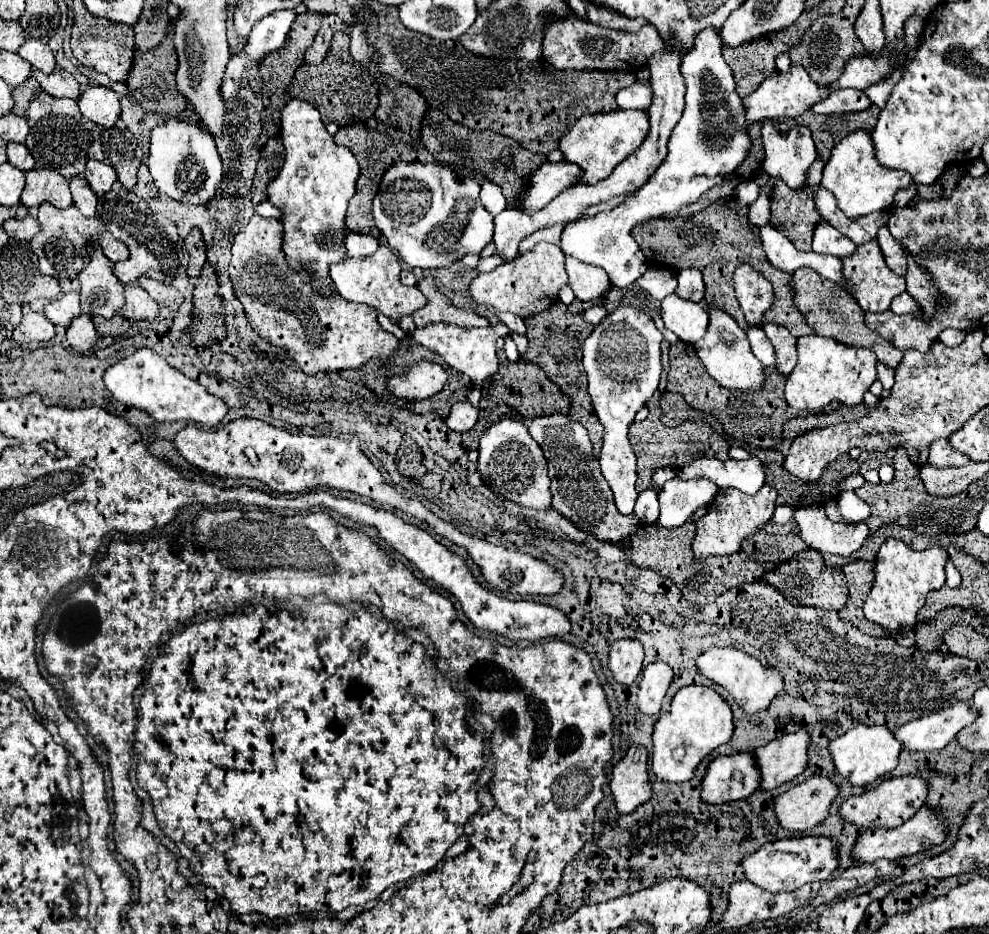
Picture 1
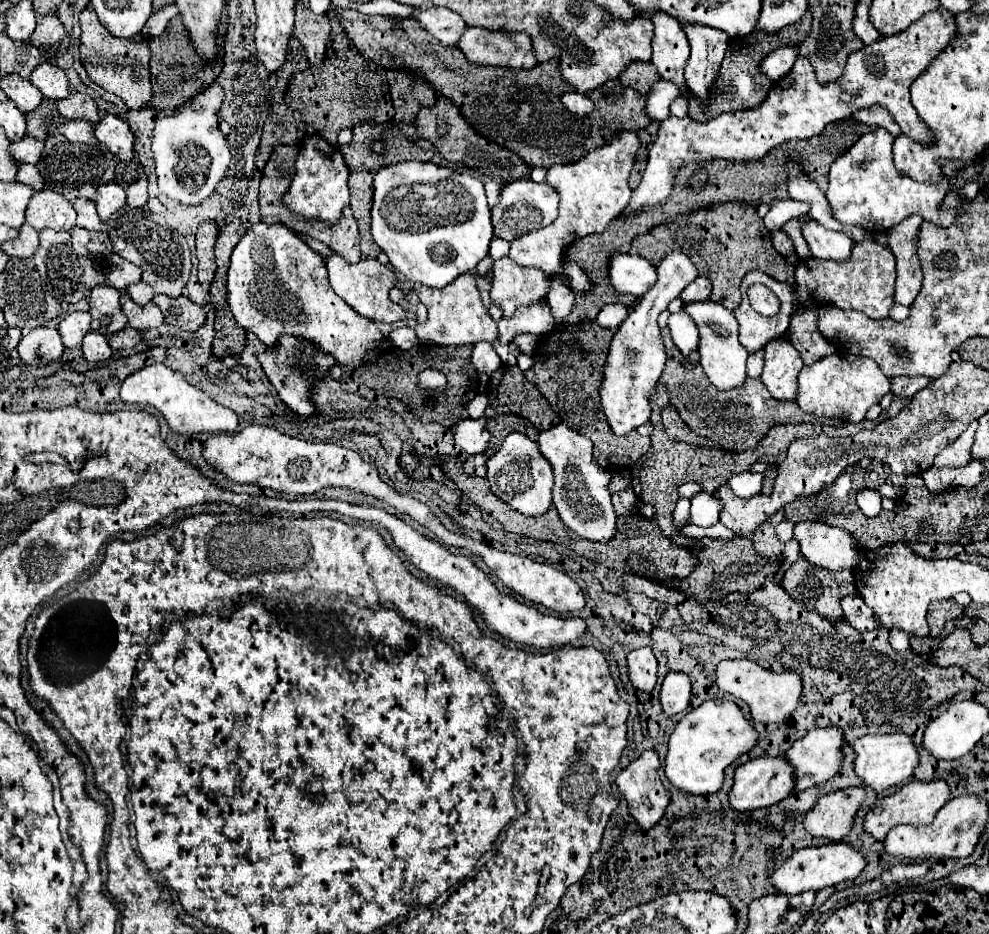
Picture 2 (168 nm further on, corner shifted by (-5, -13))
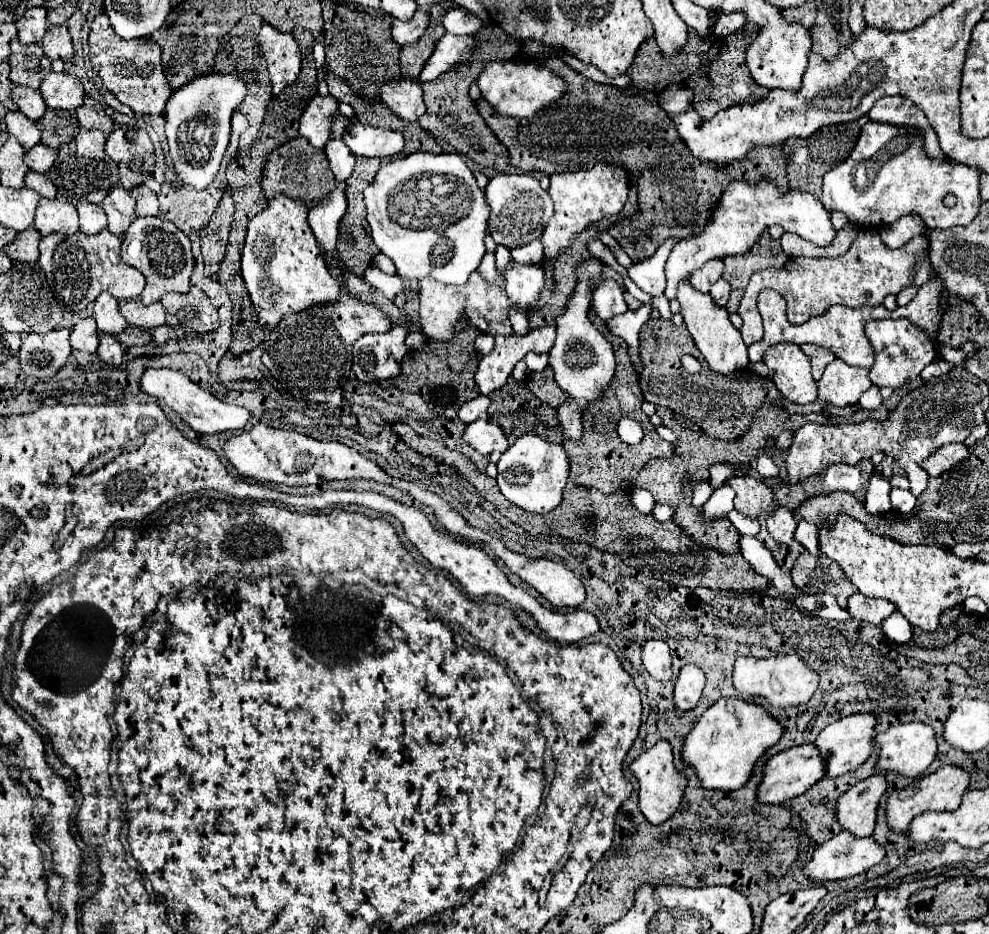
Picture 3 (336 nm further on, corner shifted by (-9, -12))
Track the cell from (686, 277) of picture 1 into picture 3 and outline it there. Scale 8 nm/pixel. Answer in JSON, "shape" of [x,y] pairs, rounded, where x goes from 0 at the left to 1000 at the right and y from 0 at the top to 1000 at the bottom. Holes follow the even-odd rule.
{"shape":[[[718,278],[718,281],[714,281],[708,289],[704,289],[704,291],[700,293],[700,298],[698,298],[700,308],[716,315],[718,308],[720,308],[720,304],[730,296],[730,287],[732,287],[732,283],[730,283],[728,278]]]}

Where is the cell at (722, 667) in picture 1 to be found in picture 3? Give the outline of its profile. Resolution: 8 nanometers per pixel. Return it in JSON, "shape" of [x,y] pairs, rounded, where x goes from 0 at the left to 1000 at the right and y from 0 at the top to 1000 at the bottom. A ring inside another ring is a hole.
{"shape":[[[805,700],[791,704],[746,704],[740,717],[742,737],[754,747],[775,747],[783,758],[799,758],[815,754],[827,737],[827,722],[819,717]]]}

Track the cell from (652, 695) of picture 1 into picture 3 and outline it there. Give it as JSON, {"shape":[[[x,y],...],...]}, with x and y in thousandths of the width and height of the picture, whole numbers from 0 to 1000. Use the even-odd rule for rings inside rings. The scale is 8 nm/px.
{"shape":[[[690,713],[688,722],[684,726],[684,734],[681,734],[684,758],[700,760],[708,749],[712,732],[714,732],[714,726],[712,726],[712,719],[708,715]]]}

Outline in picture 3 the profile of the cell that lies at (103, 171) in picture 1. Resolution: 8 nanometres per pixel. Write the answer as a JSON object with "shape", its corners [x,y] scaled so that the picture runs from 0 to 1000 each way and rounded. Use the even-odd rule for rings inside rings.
{"shape":[[[115,201],[113,206],[109,206],[107,214],[103,216],[103,223],[109,231],[109,246],[117,253],[123,253],[131,242],[133,233],[138,231],[133,208],[125,201]]]}

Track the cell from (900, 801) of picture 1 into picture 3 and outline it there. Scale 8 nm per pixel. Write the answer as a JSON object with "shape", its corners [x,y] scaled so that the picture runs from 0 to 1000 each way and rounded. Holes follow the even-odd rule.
{"shape":[[[954,820],[948,827],[942,827],[934,833],[930,833],[928,837],[924,837],[922,842],[914,844],[914,846],[906,846],[904,850],[900,850],[898,861],[896,861],[896,878],[898,878],[898,887],[902,887],[904,891],[914,891],[914,887],[918,887],[920,878],[932,869],[944,867],[944,869],[961,869],[967,867],[971,863],[971,854],[979,844],[979,827],[975,827],[969,820]]]}

